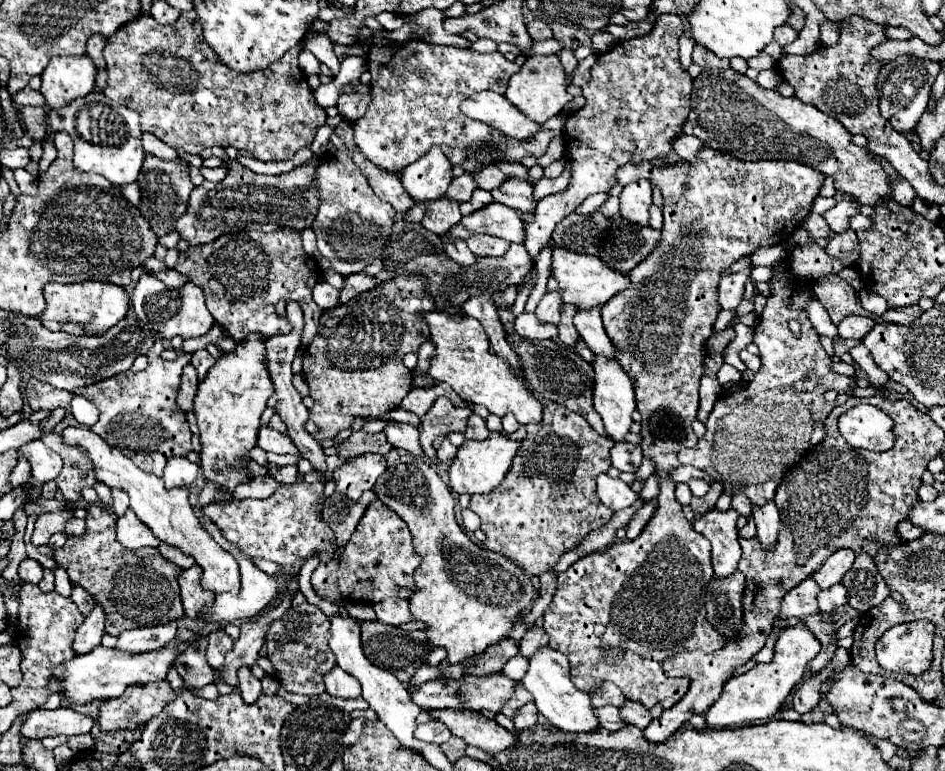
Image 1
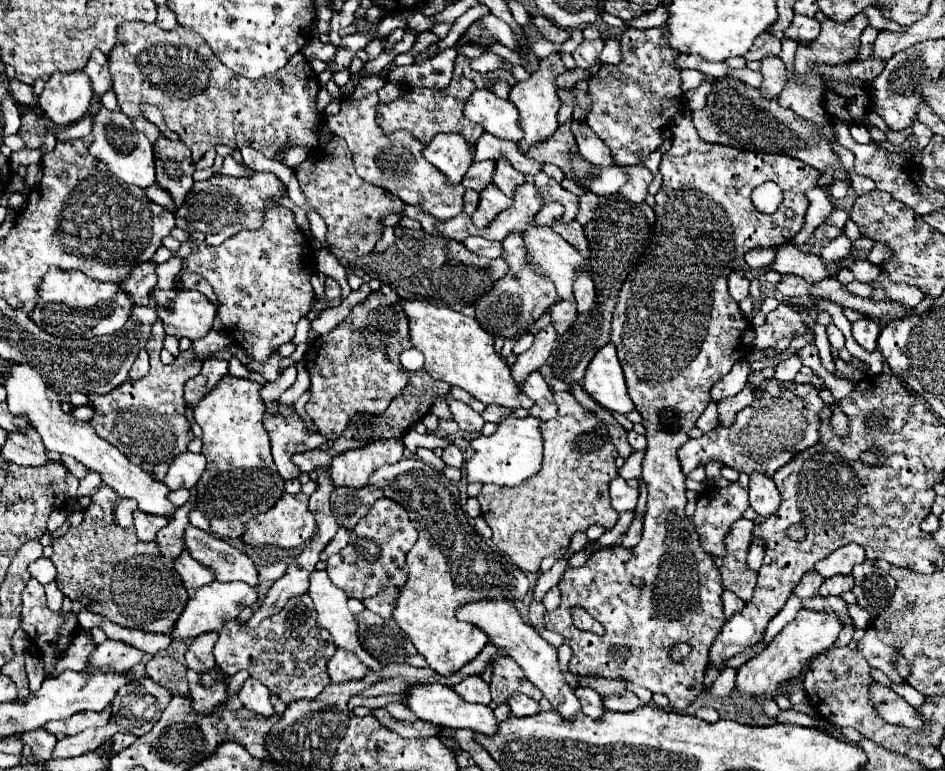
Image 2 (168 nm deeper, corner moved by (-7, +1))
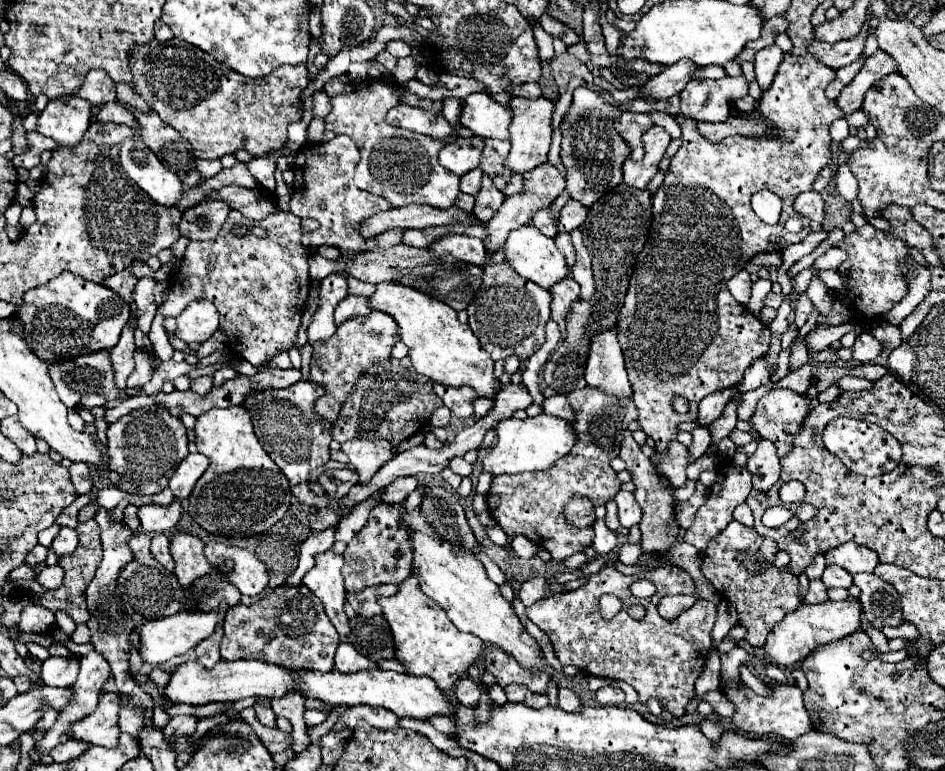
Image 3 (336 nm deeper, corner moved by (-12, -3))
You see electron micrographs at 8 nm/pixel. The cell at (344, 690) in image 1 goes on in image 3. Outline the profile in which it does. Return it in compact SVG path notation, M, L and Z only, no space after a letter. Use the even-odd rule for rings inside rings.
M341 642L335 652L335 670L339 672L359 672L359 670L375 670L377 662L371 662L363 654L359 654L349 642Z

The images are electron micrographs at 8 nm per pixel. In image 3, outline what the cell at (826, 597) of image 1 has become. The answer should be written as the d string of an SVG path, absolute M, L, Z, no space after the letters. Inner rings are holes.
M827 566L821 580L827 586L827 590L829 588L851 588L853 586L853 576L839 566Z

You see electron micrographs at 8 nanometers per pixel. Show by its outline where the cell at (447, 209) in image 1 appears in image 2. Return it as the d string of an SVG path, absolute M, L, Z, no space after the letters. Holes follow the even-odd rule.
M376 92L368 94L362 100L344 96L342 110L336 116L328 116L326 120L330 132L348 142L356 174L370 184L386 188L404 204L418 206L438 220L448 220L460 214L464 210L462 206L464 186L462 184L450 186L450 182L446 182L446 178L442 178L442 174L438 174L438 170L434 170L434 166L430 166L430 162L426 162L426 158L422 156L424 144L416 142L416 138L410 136L408 132L384 134L376 124L376 106L378 106Z

